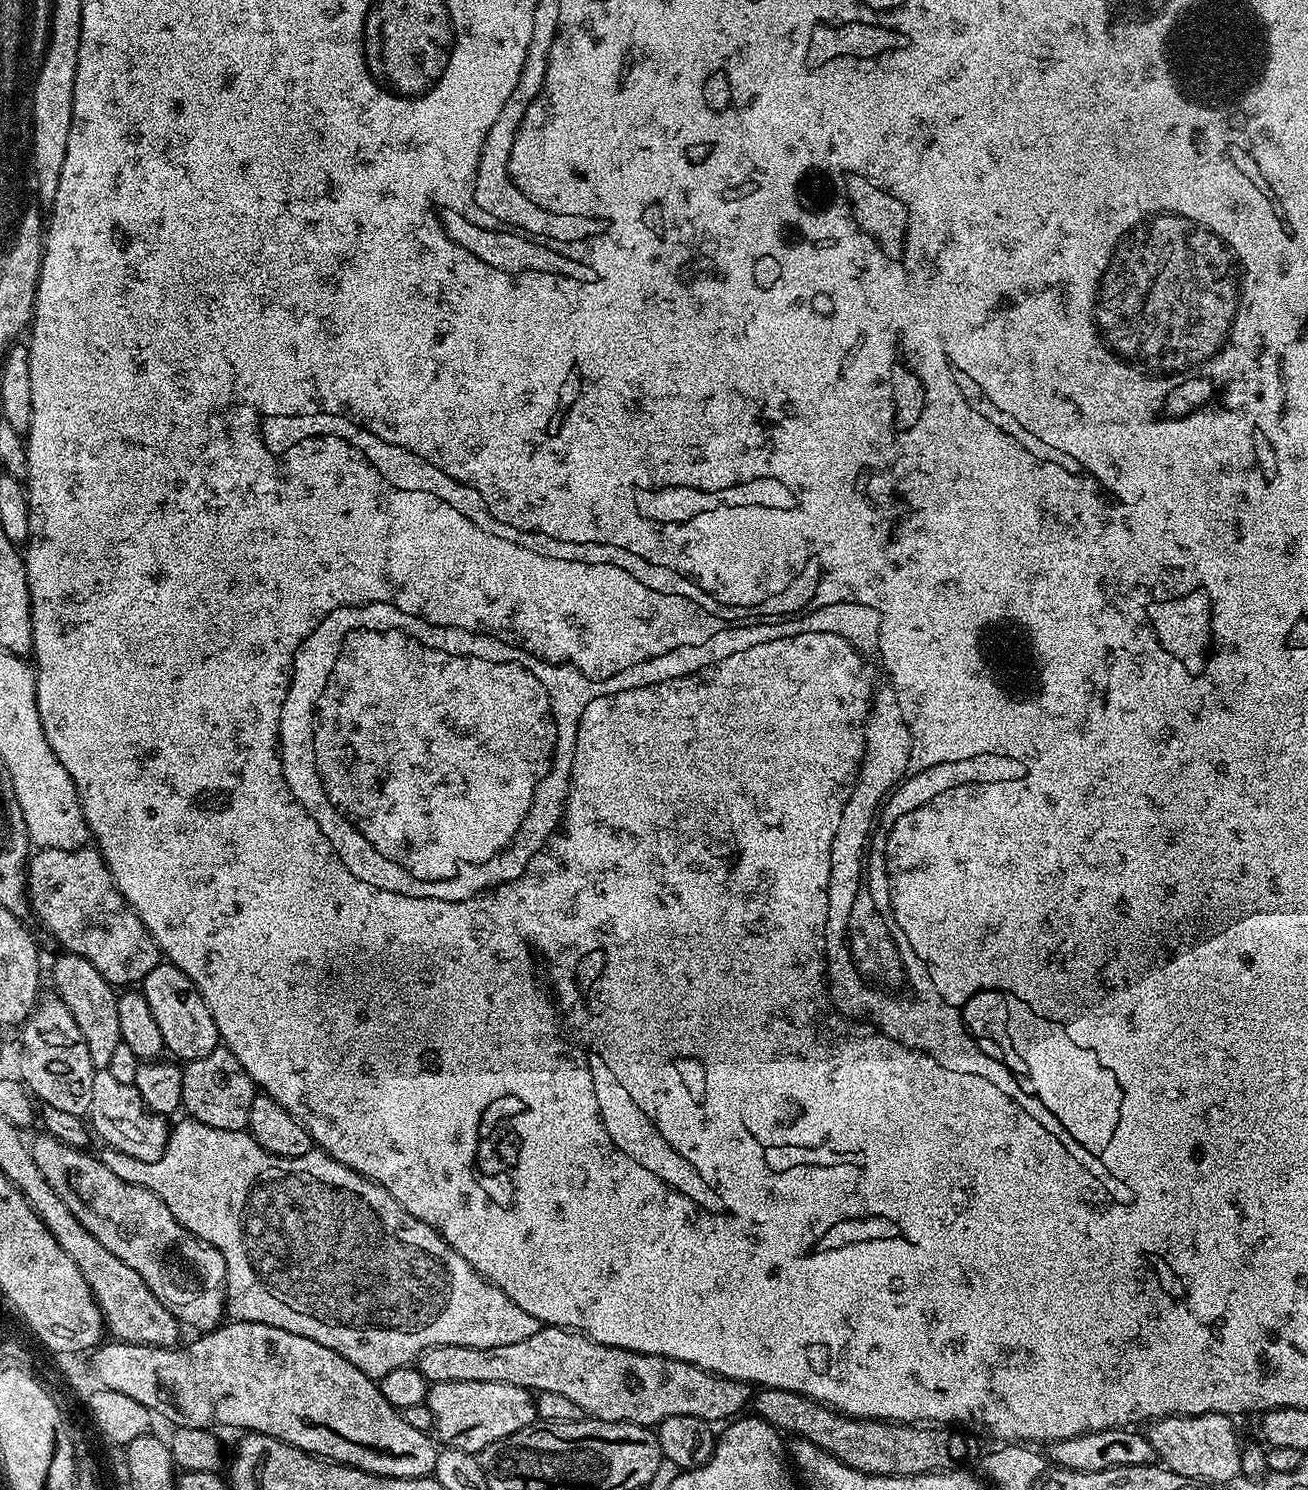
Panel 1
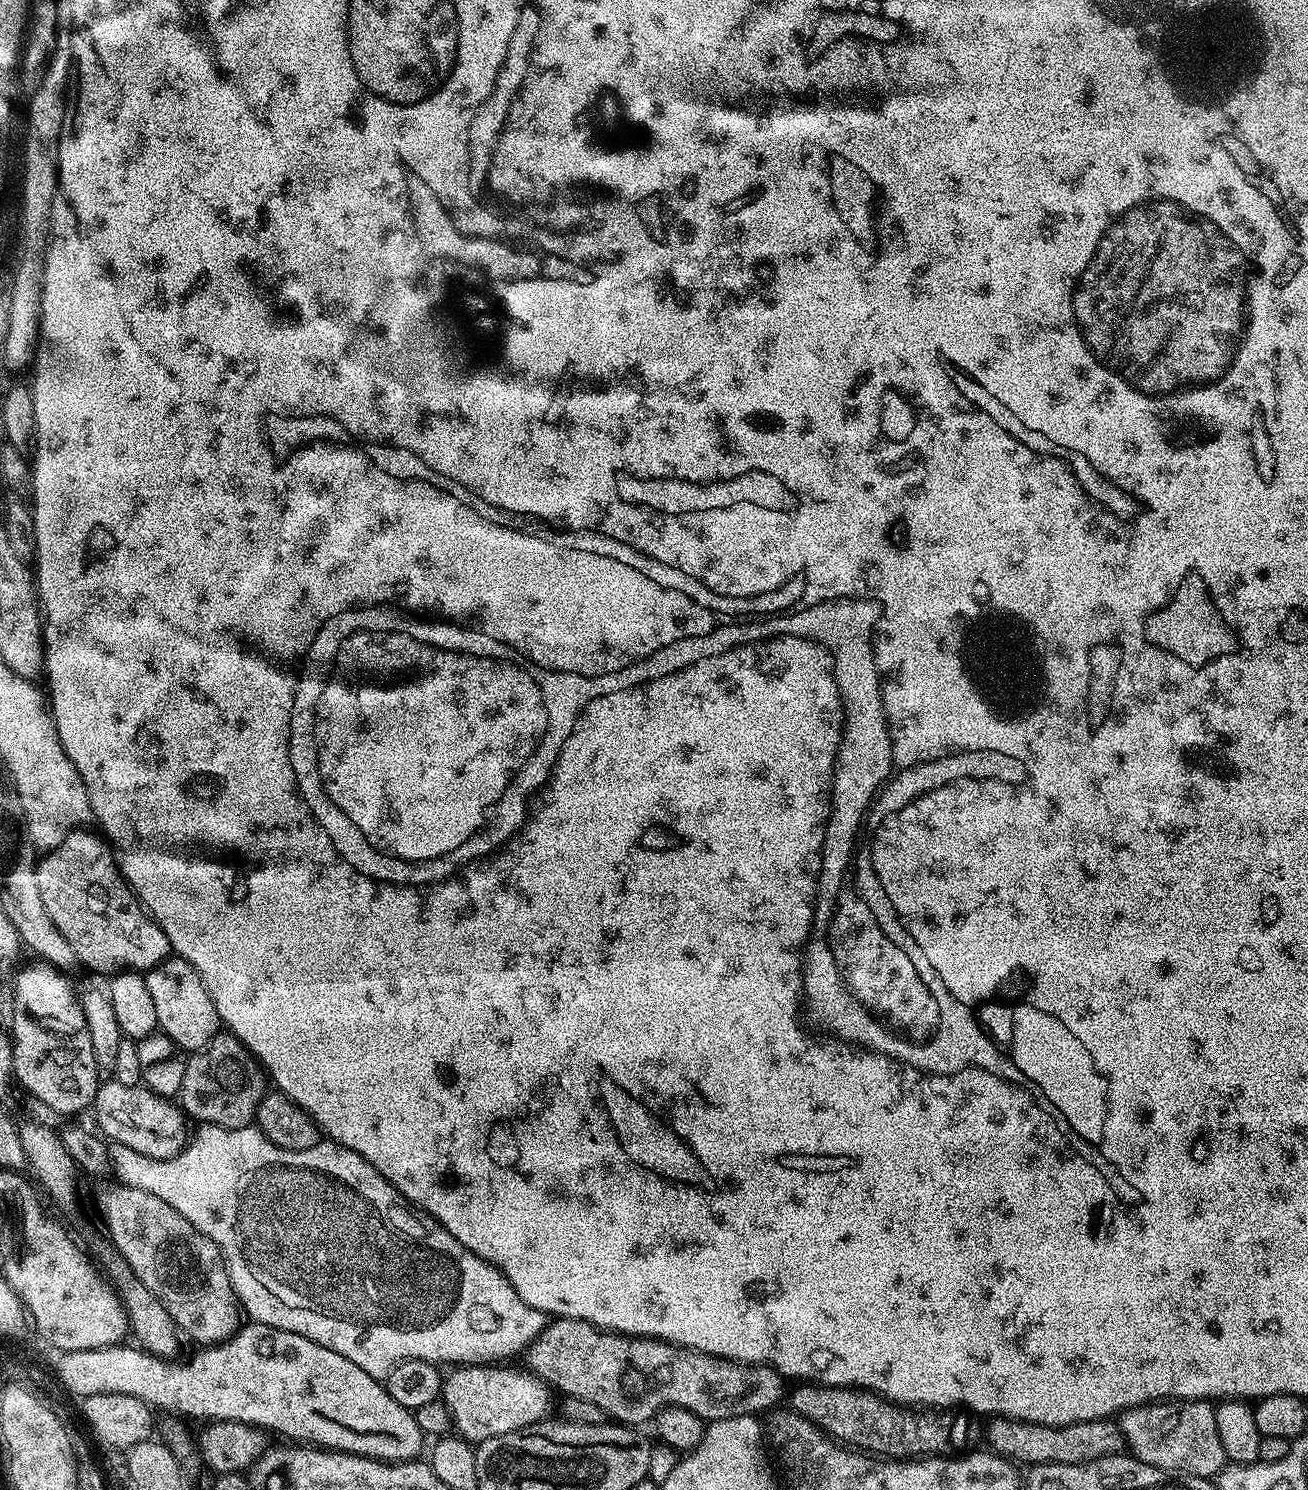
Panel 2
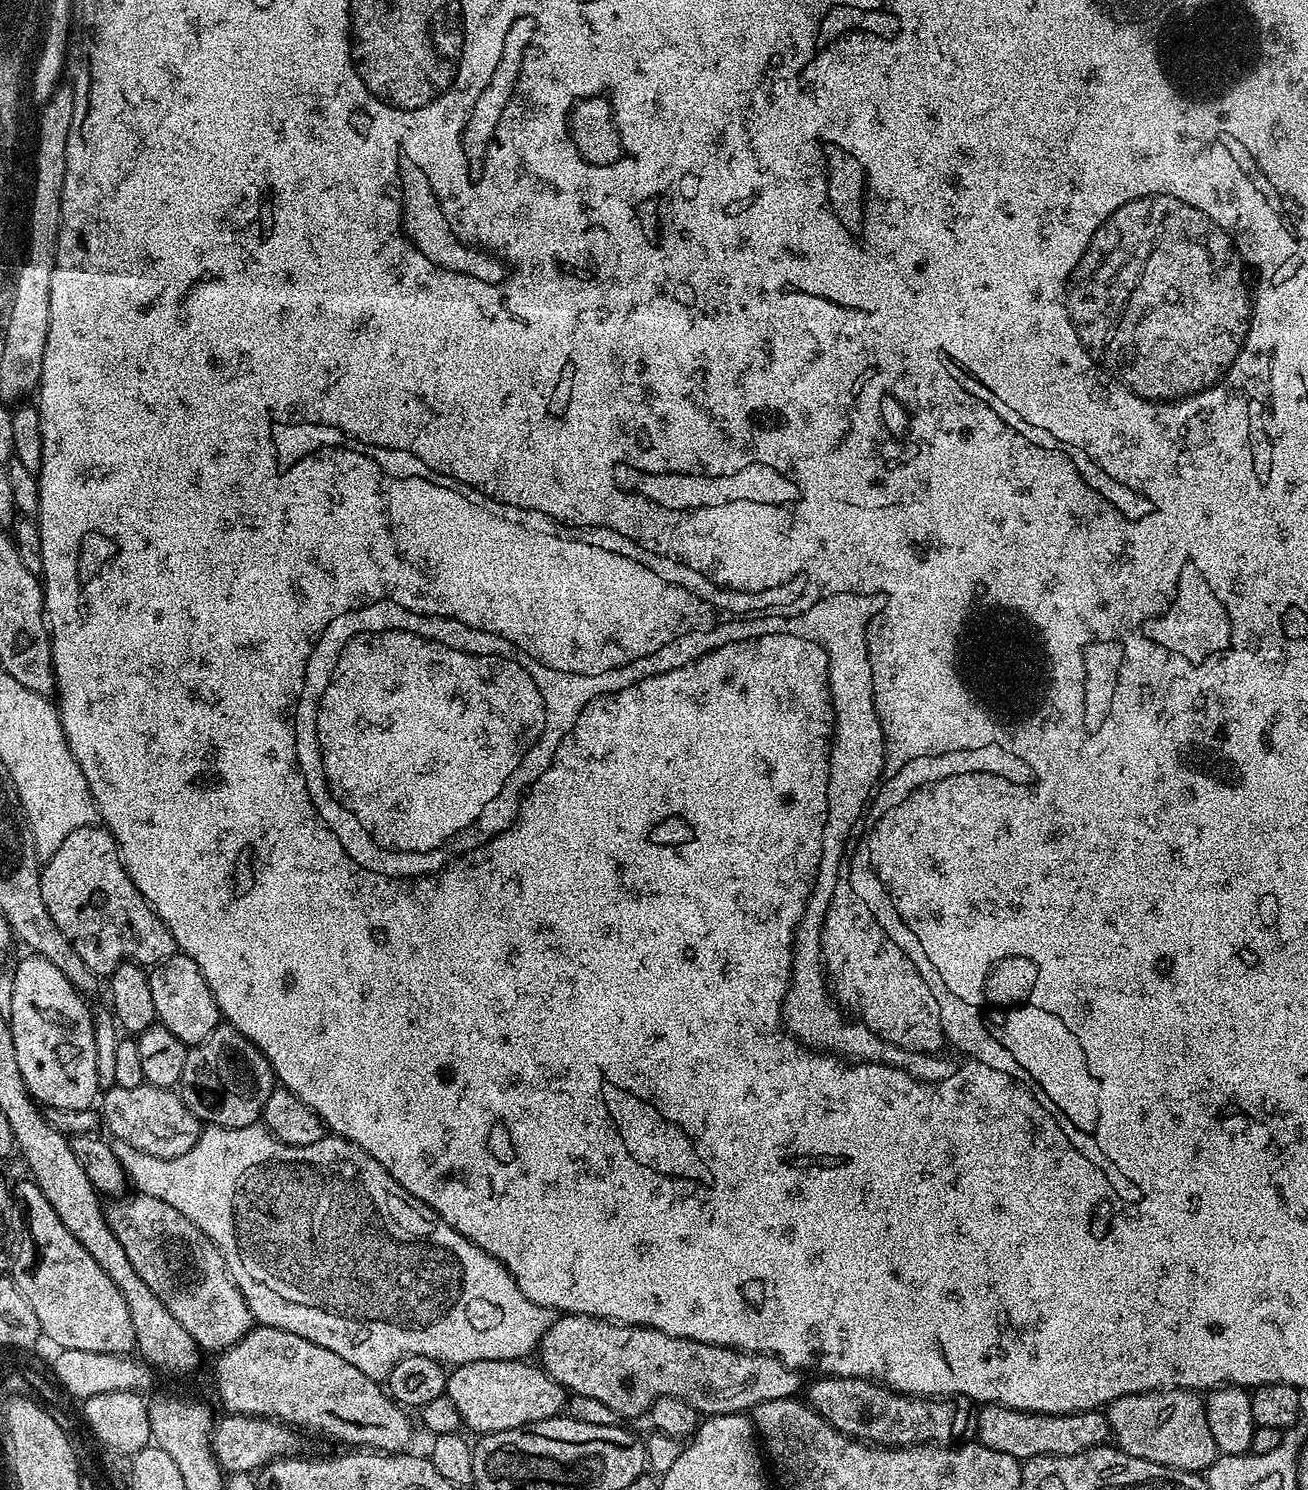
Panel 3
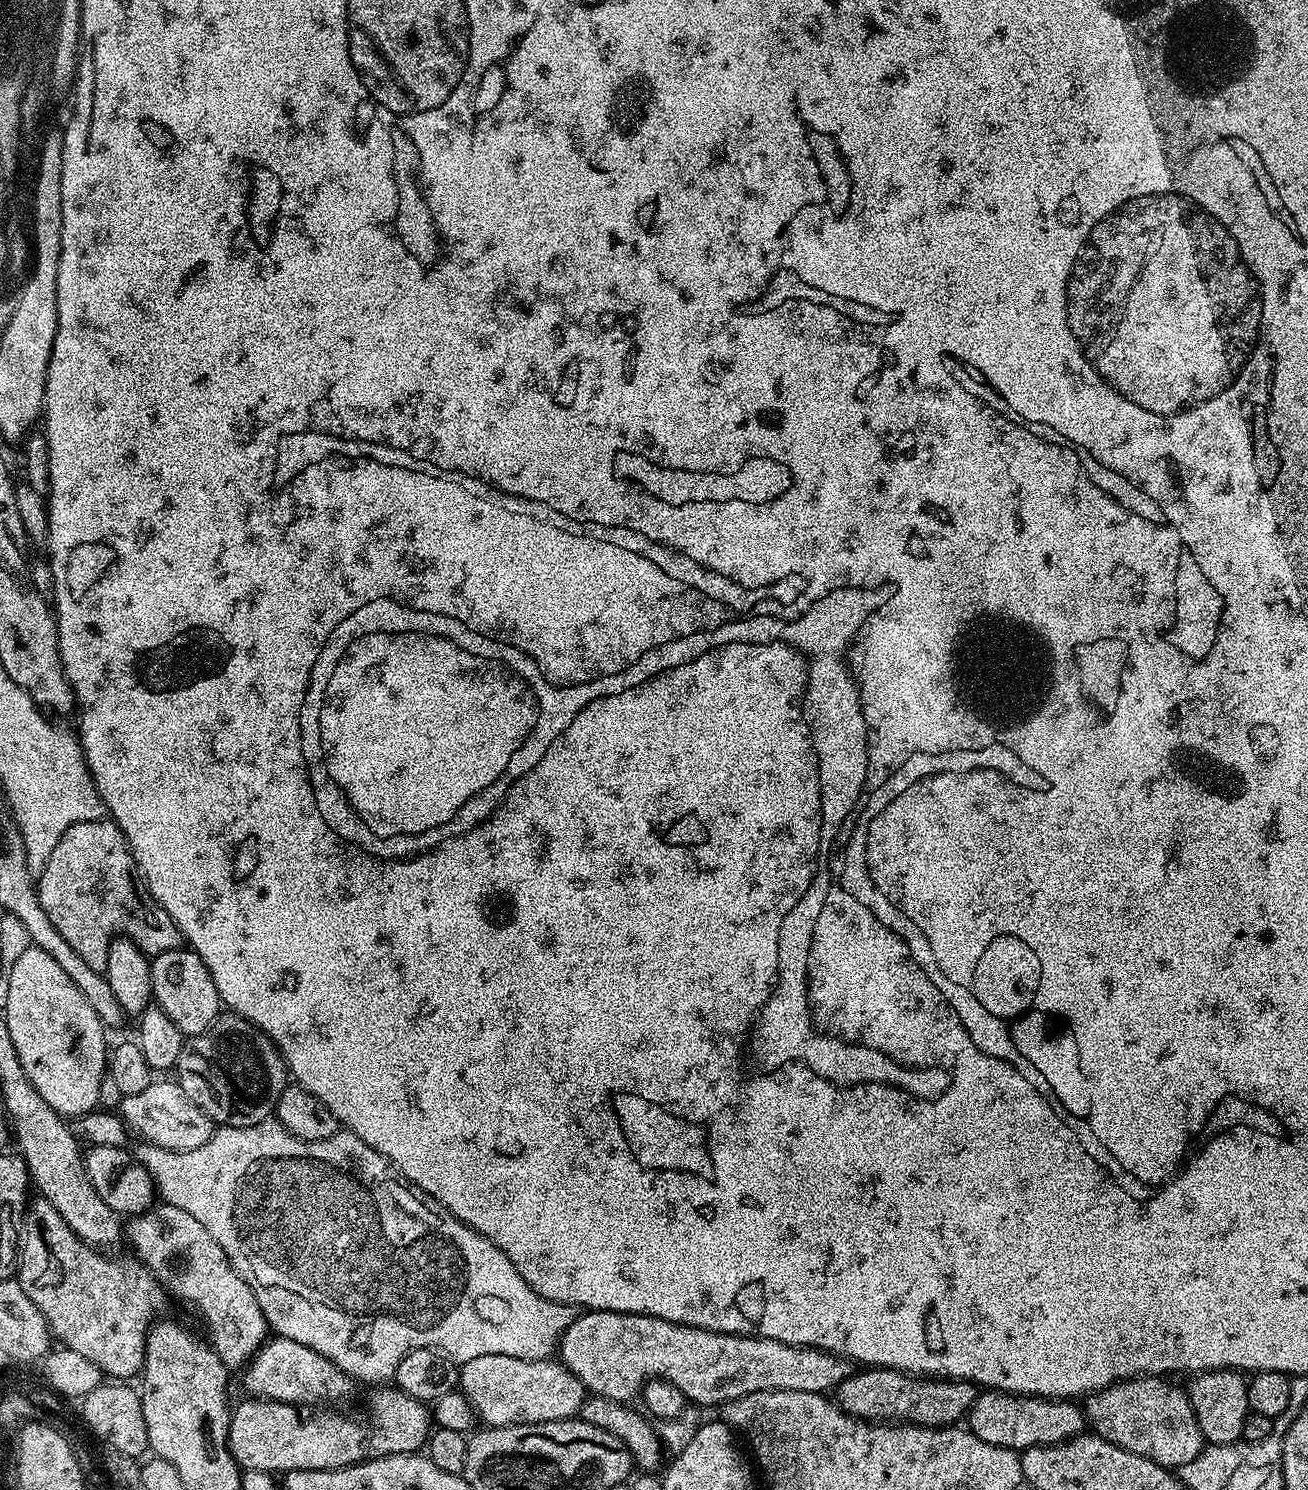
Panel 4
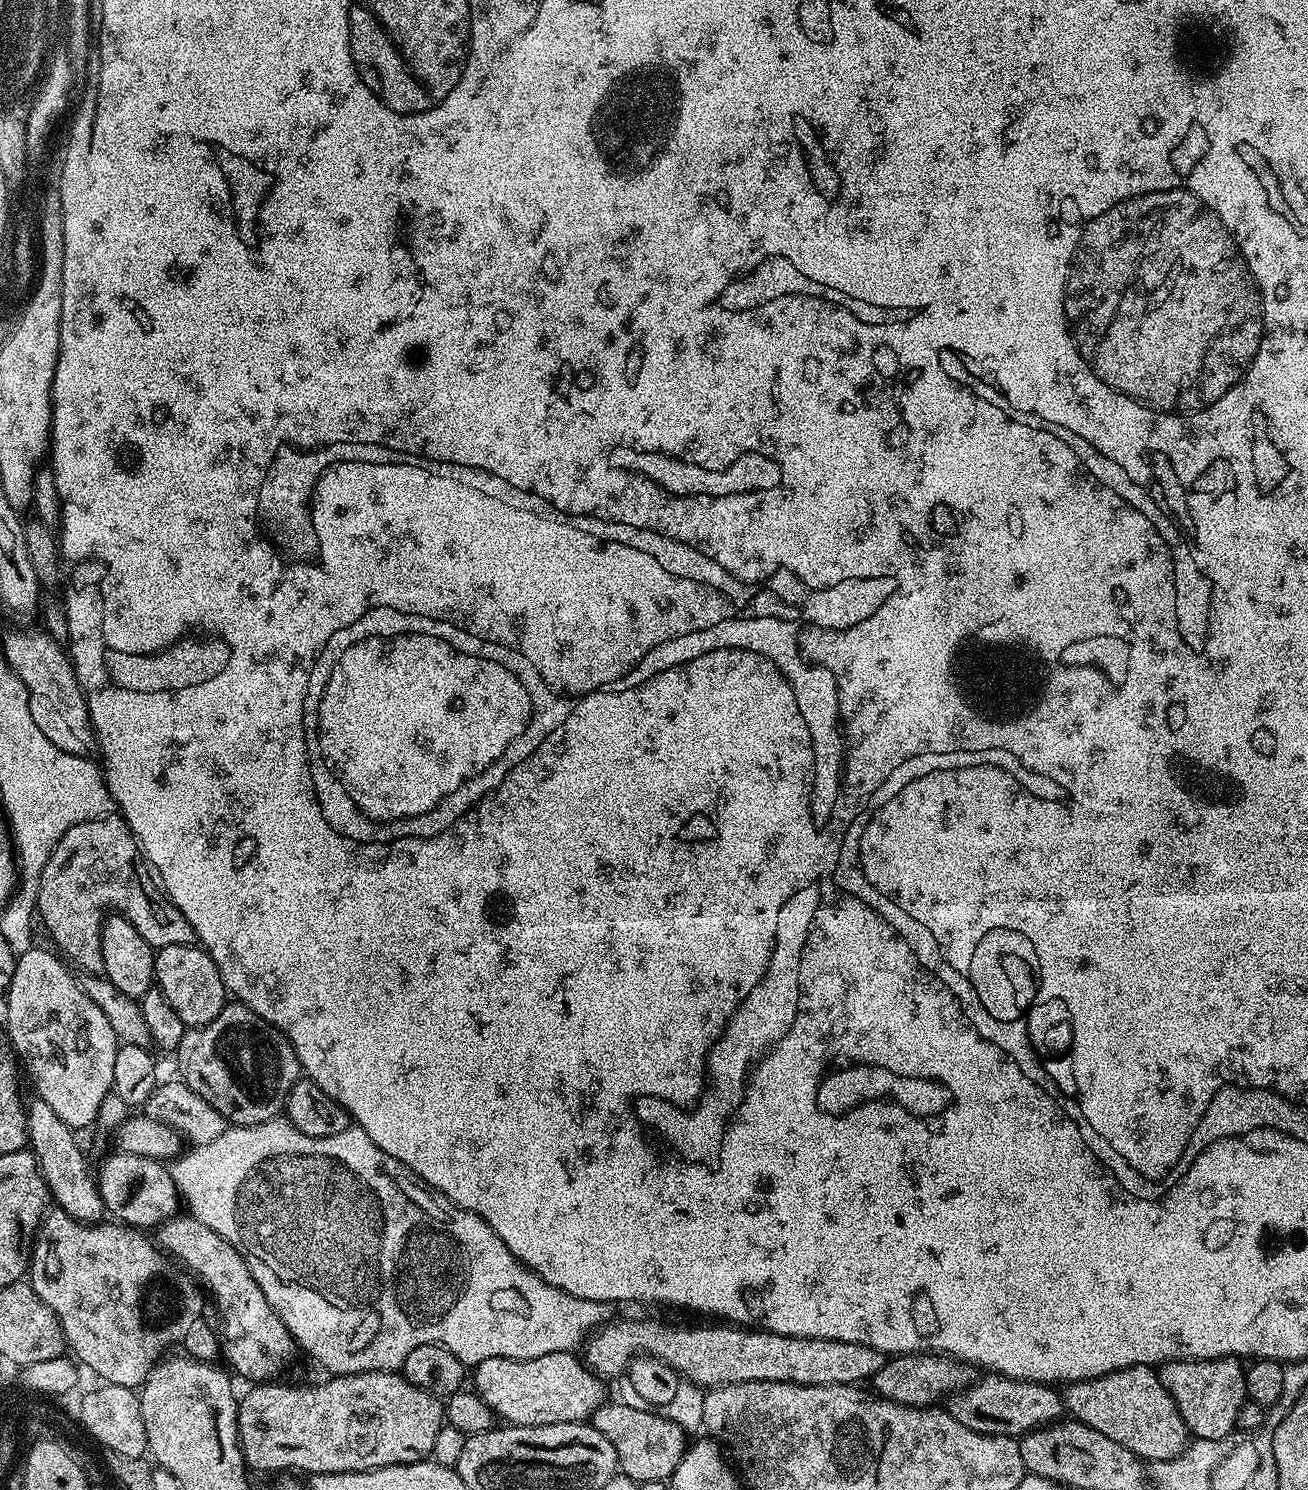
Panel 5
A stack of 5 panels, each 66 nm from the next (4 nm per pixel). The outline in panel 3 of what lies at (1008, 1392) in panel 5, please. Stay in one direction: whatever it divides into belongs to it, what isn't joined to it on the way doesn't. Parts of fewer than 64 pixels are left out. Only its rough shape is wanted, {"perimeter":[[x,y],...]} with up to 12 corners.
{"perimeter":[[979,1409],[975,1439],[1018,1461],[1107,1445],[1103,1411]]}

